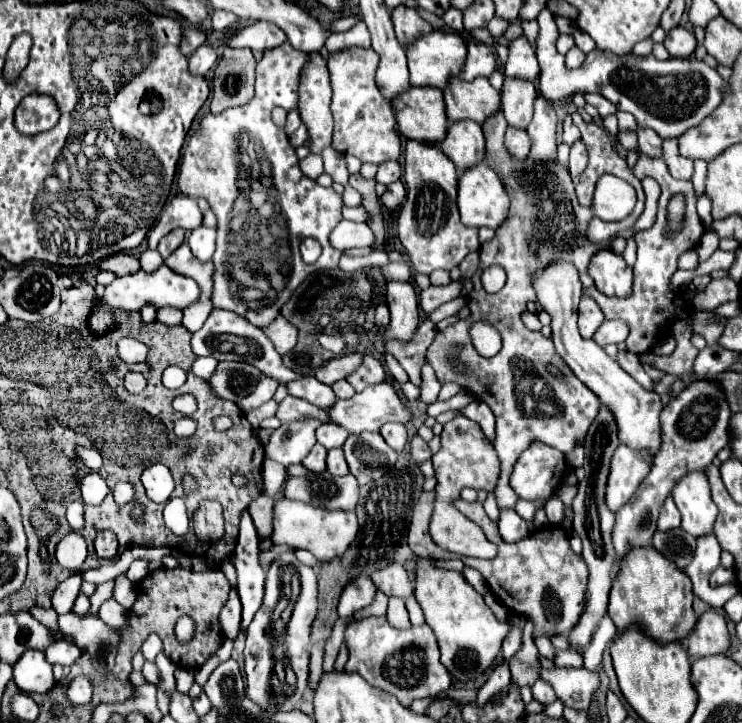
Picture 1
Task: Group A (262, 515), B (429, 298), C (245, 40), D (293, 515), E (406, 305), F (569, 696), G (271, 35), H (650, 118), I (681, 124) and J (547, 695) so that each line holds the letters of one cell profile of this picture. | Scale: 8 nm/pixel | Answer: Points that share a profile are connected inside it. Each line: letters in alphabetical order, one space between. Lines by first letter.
A
B
C G
D
E
F
H I
J

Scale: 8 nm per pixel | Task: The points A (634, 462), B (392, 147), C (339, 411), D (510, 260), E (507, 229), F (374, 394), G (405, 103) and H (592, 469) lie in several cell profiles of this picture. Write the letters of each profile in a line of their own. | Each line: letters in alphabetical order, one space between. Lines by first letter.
A
B
C F
D E
G
H

